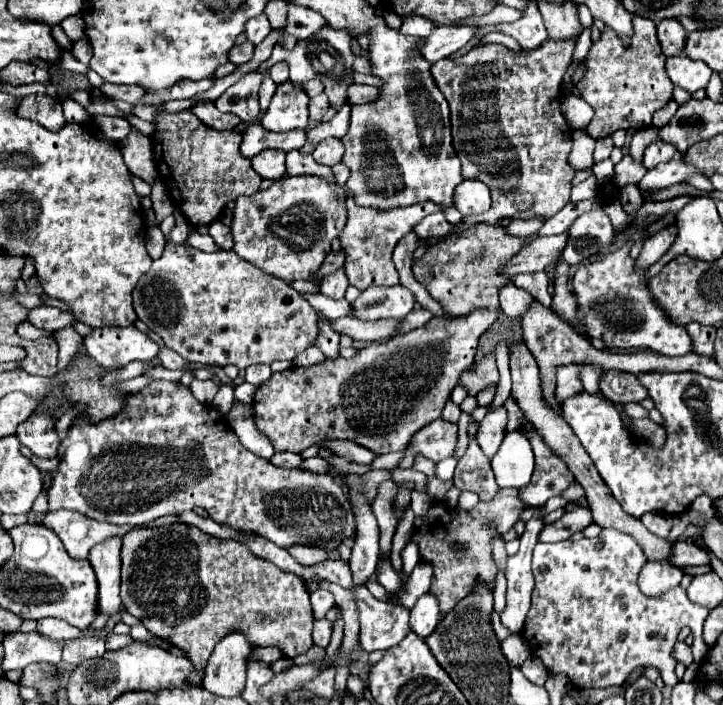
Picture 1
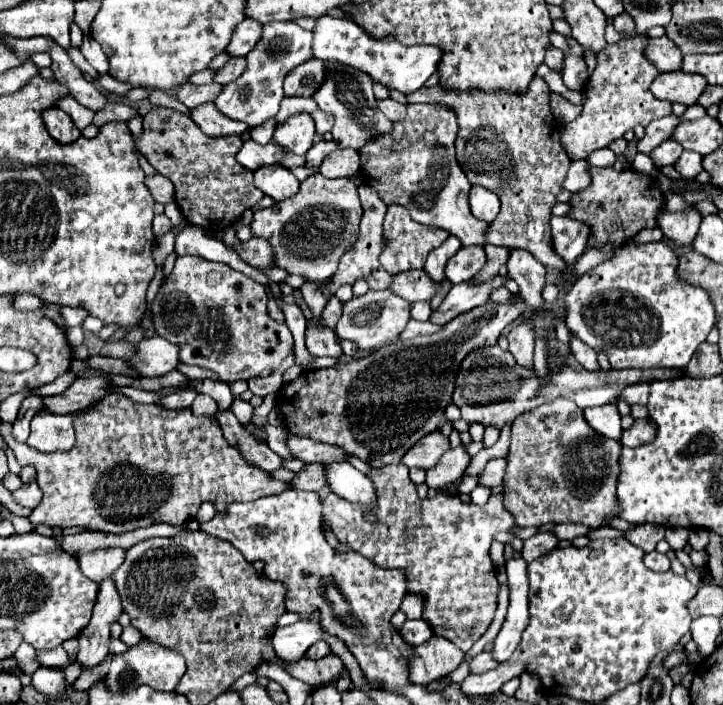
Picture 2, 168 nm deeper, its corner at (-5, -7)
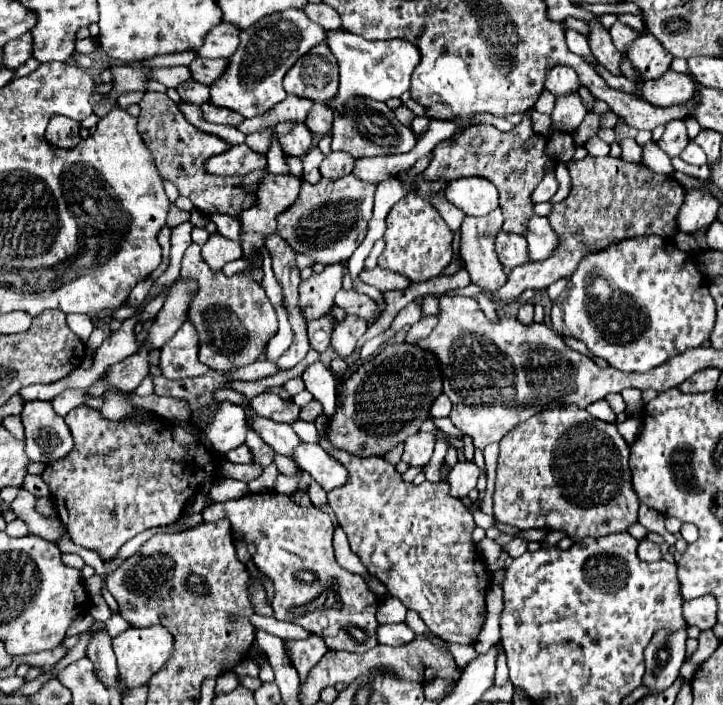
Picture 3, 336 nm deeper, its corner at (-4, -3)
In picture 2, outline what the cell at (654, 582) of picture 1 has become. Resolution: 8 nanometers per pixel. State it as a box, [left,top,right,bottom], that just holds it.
[644,551,670,571]

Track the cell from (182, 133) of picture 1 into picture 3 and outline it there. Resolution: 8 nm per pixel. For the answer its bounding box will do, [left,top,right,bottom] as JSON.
[137,91,257,217]

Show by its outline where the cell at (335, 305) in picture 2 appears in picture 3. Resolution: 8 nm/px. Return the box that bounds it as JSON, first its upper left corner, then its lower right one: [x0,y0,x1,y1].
[309,313,335,353]

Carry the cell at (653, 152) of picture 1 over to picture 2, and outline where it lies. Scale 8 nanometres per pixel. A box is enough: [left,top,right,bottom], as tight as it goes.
[652,137,682,165]

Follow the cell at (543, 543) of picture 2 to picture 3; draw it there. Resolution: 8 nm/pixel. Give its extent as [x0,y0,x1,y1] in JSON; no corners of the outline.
[503,537,529,559]

